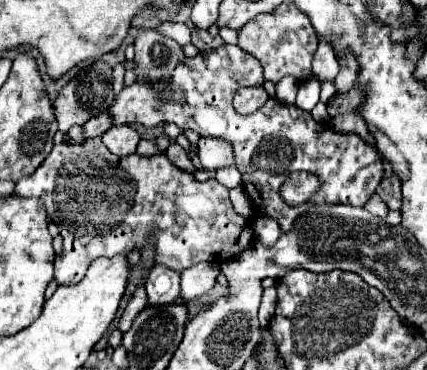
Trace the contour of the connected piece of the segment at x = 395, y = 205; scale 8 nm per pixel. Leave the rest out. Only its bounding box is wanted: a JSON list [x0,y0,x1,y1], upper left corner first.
[376,172,402,210]

